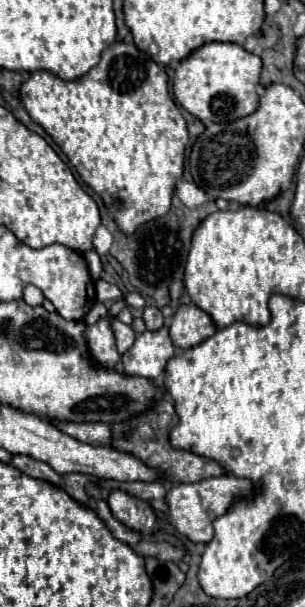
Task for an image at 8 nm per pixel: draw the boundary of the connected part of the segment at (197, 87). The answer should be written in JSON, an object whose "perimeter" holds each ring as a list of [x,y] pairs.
{"perimeter":[[[207,42],[203,46],[199,46],[197,50],[193,50],[185,60],[179,62],[179,66],[175,68],[175,78],[173,78],[173,94],[177,98],[177,102],[191,112],[193,116],[197,116],[201,122],[229,122],[241,116],[251,114],[257,108],[257,92],[255,86],[259,84],[259,74],[261,74],[261,58],[247,52],[243,46],[239,44],[231,44],[231,42]]]}

